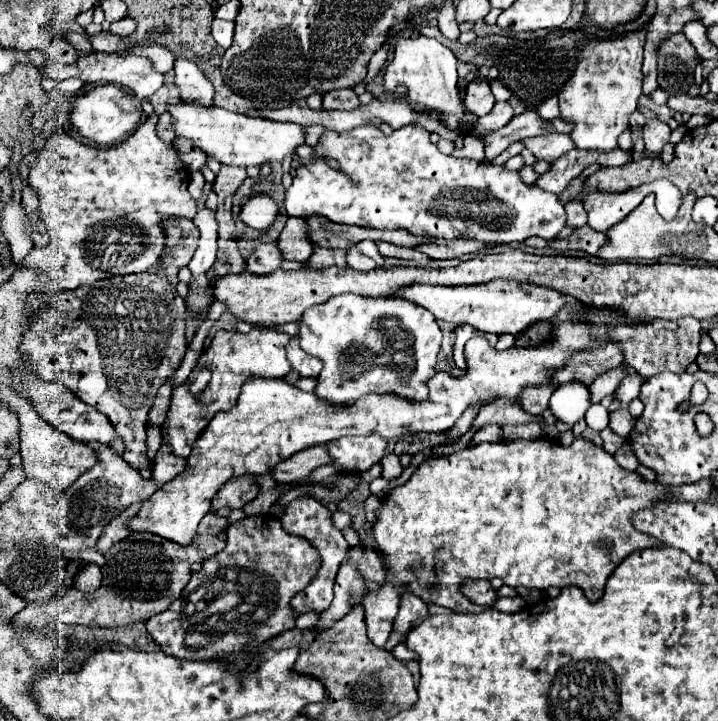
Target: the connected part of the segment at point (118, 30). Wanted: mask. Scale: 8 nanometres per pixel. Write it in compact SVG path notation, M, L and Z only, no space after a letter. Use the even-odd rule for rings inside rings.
M126 17L126 19L122 19L122 21L112 23L112 25L110 25L110 31L116 33L116 35L122 35L122 37L128 37L128 35L132 35L132 33L136 31L136 21L130 19L130 17Z

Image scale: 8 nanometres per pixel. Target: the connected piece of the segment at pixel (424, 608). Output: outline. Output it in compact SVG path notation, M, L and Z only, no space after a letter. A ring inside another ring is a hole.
M406 593L406 595L402 597L400 613L398 613L398 617L396 617L396 621L394 621L394 629L392 629L390 639L388 639L388 643L384 645L384 649L388 649L388 651L392 653L392 649L394 649L398 643L404 641L404 637L406 637L406 633L412 629L414 621L418 621L418 619L422 619L422 617L426 617L426 615L428 615L428 605L426 605L424 601L420 601L416 595Z

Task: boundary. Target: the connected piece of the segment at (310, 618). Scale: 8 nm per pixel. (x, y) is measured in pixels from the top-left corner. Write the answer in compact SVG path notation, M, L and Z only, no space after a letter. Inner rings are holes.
M310 611L308 613L299 615L296 618L296 628L303 630L313 627L321 614L322 613L314 613L314 611Z

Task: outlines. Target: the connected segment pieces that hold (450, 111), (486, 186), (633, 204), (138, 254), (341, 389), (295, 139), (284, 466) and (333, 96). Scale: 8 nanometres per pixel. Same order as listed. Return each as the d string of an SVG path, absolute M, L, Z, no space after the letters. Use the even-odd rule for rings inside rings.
M420 35L420 37L398 37L394 61L386 67L384 91L390 97L394 97L394 89L400 83L404 83L408 87L406 101L412 107L436 111L444 119L448 119L448 115L452 115L452 121L464 123L466 111L462 107L462 99L460 99L460 93L458 93L456 65L458 65L458 59L454 57L454 53L436 39L430 39L430 37L424 37L424 35Z
M360 125L358 129L338 133L326 129L314 145L312 163L296 169L292 185L286 189L286 215L306 217L320 215L332 223L358 225L370 229L406 229L418 237L430 239L476 239L484 243L512 243L538 235L546 241L554 239L564 227L564 205L554 193L522 181L518 171L488 161L476 163L472 159L456 159L442 155L430 141L430 133L420 125L404 125L392 135L384 135L374 125ZM328 159L340 163L340 171L328 165Z
M646 185L628 189L624 193L590 193L582 201L588 213L586 225L592 227L594 231L608 229L608 225L622 221L630 211L634 211L648 193L652 191Z
M150 115L124 145L96 151L90 145L82 145L66 133L48 137L36 165L30 169L28 183L40 197L40 221L50 237L44 249L34 249L26 255L22 265L34 267L50 277L48 289L64 291L90 285L110 275L130 275L148 271L162 255L164 249L164 221L174 217L194 219L198 205L188 193L190 173L178 159L172 143L162 141L156 135L158 115Z
M344 293L308 309L298 325L300 347L324 363L316 377L316 397L332 405L350 405L366 393L392 393L408 401L428 399L426 383L434 377L442 331L424 307L396 297ZM386 319L396 319L400 331L386 331Z
M178 103L168 107L168 111L174 117L172 127L176 131L176 137L190 139L206 155L232 167L248 167L248 165L262 165L268 161L282 161L286 155L296 155L296 147L304 143L302 127L292 123L254 119L220 107L204 107L194 103Z
M314 445L314 447L294 453L288 459L280 461L278 465L270 467L268 473L272 475L272 479L276 483L294 483L294 481L308 477L310 471L320 465L328 465L328 457L324 457L324 445L322 447Z
M338 89L324 95L324 109L356 109L360 105L354 89Z

